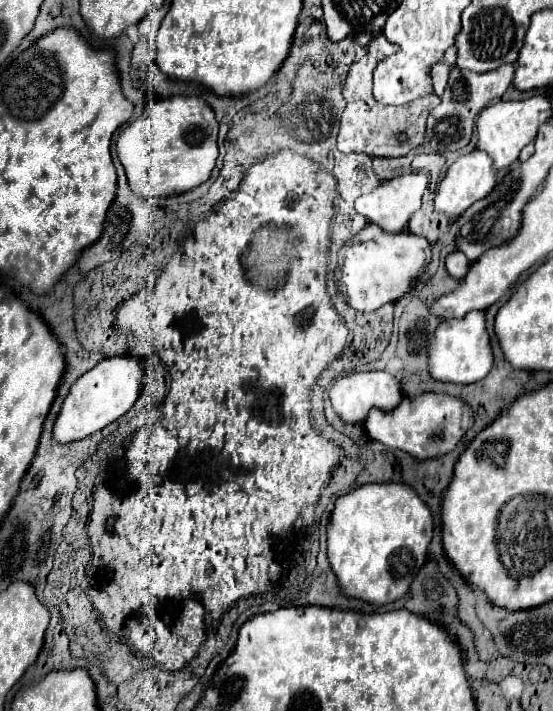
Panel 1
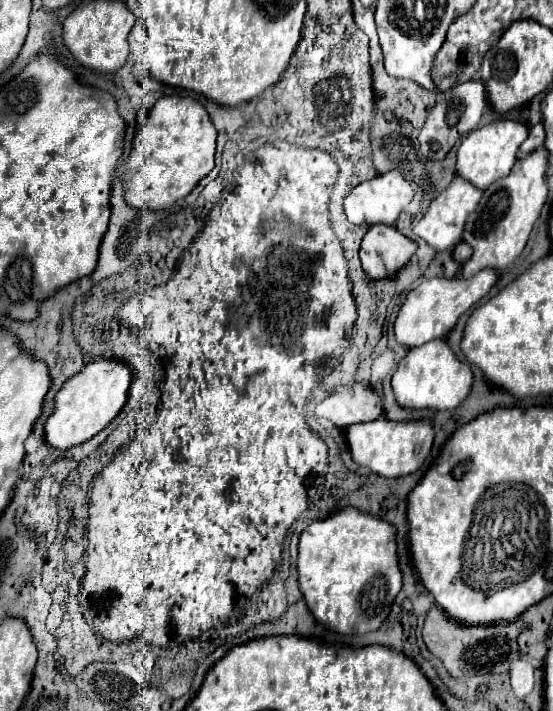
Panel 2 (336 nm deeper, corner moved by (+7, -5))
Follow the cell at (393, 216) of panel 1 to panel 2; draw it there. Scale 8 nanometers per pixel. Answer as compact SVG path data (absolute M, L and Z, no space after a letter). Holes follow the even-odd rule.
M390 170L388 174L378 174L372 180L366 180L362 184L358 184L356 188L352 188L352 192L344 198L344 212L348 216L348 220L352 224L396 224L400 212L410 204L414 196L414 190L410 186L410 182L398 172L398 170Z

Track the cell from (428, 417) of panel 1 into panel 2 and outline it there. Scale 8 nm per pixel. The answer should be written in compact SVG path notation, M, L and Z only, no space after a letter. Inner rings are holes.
M384 416L366 424L352 424L346 430L346 442L352 454L352 460L358 466L372 470L384 478L398 478L416 472L426 460L434 440L434 430L430 420L410 420L410 422L392 422Z

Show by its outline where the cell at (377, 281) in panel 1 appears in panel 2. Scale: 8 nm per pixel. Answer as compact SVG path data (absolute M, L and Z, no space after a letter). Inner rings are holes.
M374 224L362 238L360 260L364 272L374 278L392 278L416 252L416 244L394 226Z

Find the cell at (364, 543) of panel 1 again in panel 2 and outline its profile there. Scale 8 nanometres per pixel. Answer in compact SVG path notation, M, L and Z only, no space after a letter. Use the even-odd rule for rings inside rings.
M356 508L340 510L326 520L310 524L300 534L298 588L308 610L326 628L338 634L378 630L402 588L394 526Z

